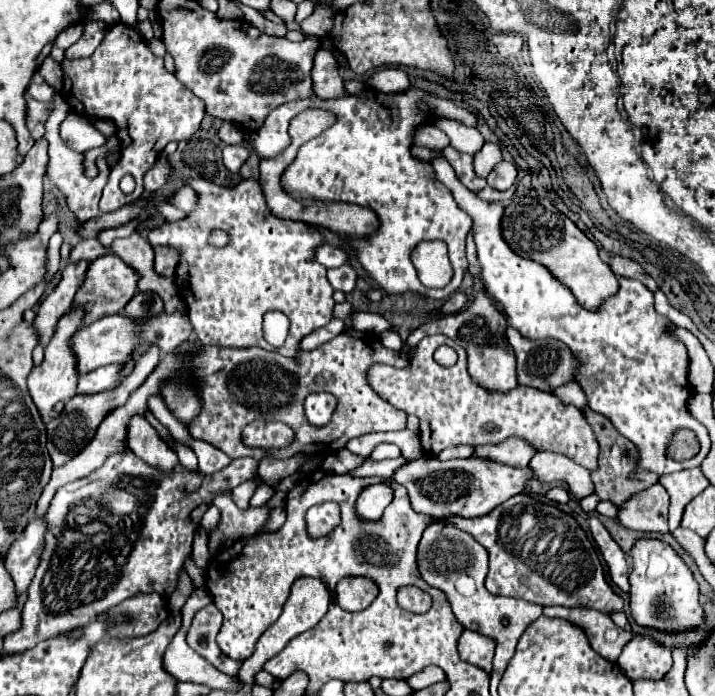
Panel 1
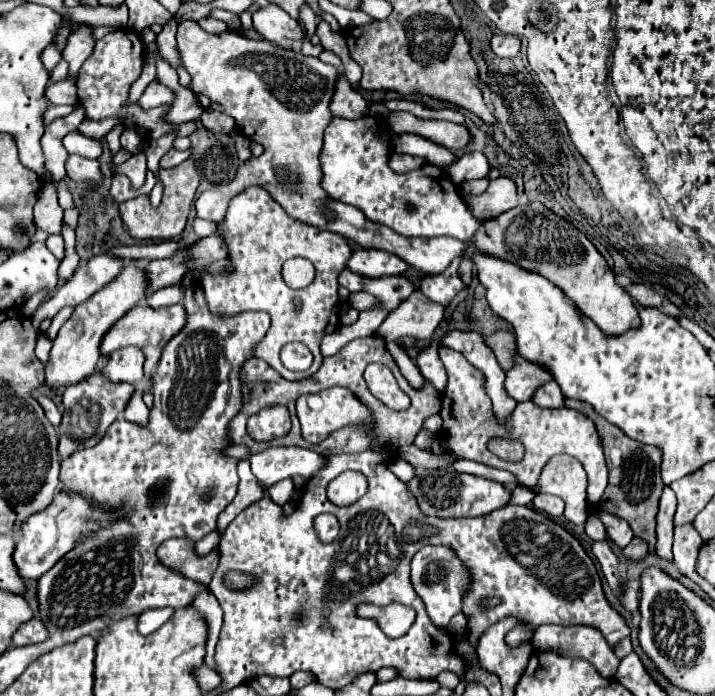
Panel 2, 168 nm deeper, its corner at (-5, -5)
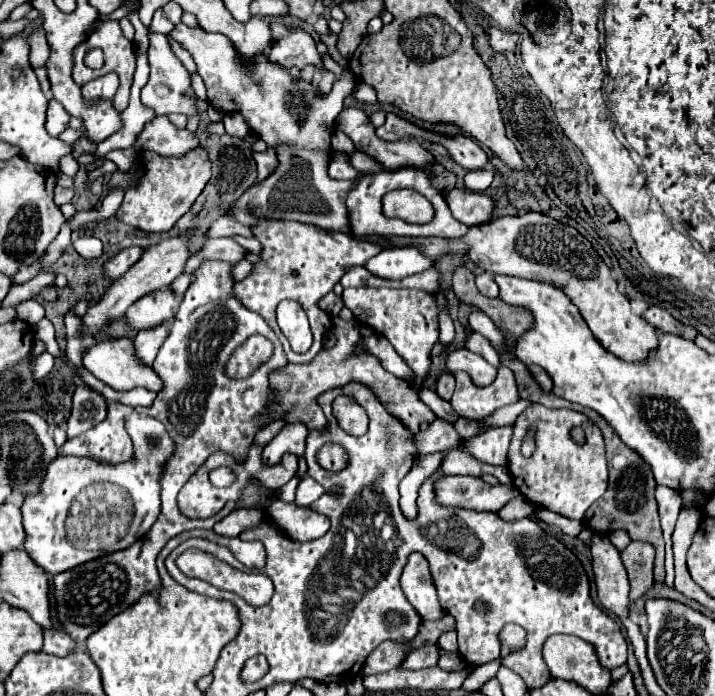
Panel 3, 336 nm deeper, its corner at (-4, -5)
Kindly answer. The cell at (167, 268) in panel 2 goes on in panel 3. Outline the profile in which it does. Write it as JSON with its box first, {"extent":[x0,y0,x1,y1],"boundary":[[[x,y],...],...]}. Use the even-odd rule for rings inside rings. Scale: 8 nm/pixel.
{"extent":[184,238,246,276],"boundary":[[[214,238],[214,240],[208,240],[198,252],[190,254],[190,258],[186,260],[186,266],[184,266],[184,274],[194,276],[206,260],[220,260],[220,262],[234,264],[234,262],[242,260],[244,254],[246,254],[246,250],[242,246],[238,246],[232,238]]]}

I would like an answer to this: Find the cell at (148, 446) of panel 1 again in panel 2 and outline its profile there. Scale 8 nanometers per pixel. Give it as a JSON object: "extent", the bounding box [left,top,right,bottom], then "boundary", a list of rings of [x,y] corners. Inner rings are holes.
{"extent":[123,390,149,426],"boundary":[[[135,390],[135,396],[131,396],[131,404],[125,408],[123,416],[125,416],[125,420],[129,420],[133,424],[141,424],[141,426],[147,424],[147,420],[149,420],[149,408],[143,402],[143,392]]]}

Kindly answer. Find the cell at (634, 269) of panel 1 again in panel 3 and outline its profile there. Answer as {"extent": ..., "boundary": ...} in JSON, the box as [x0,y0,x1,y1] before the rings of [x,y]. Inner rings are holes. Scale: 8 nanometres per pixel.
{"extent":[644,304,696,340],"boundary":[[[656,304],[648,306],[648,310],[644,312],[644,320],[650,322],[652,326],[660,328],[660,330],[674,332],[674,334],[684,336],[684,338],[690,338],[690,340],[694,340],[694,336],[696,336],[696,330],[694,330],[692,326],[682,324],[682,322],[676,320],[666,308],[660,308],[660,306],[656,306]]]}

